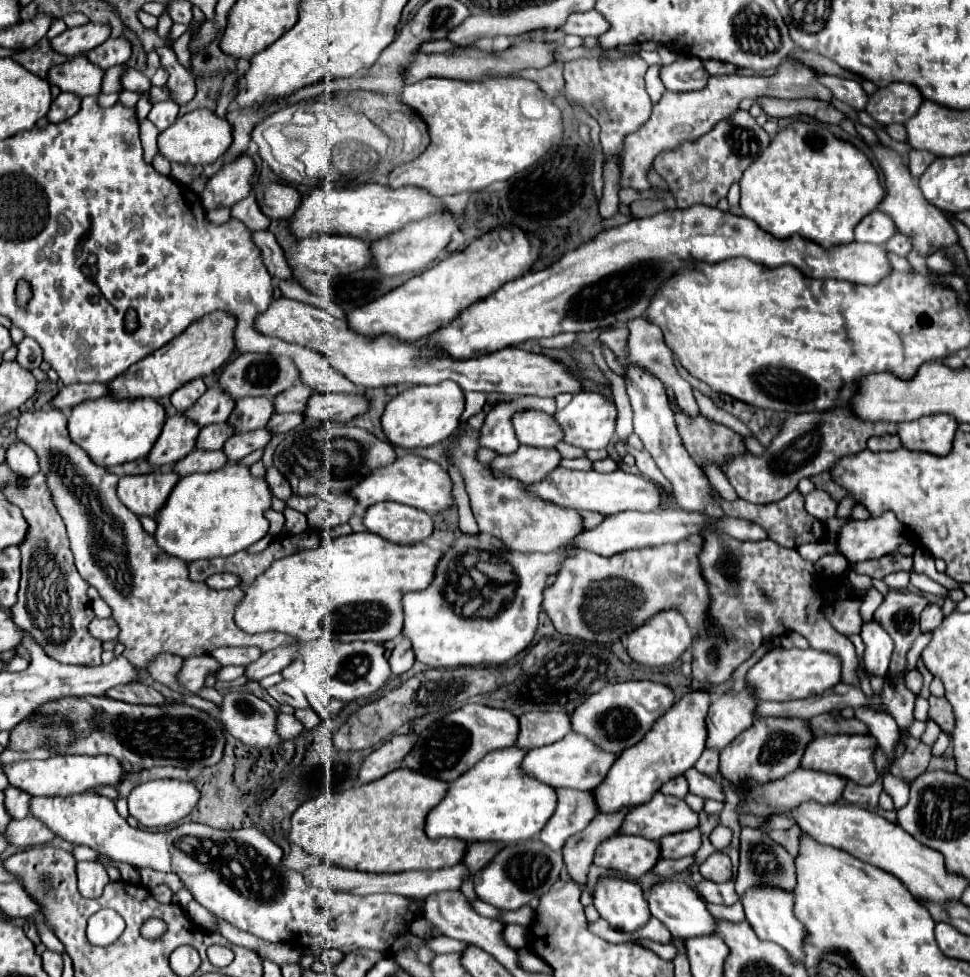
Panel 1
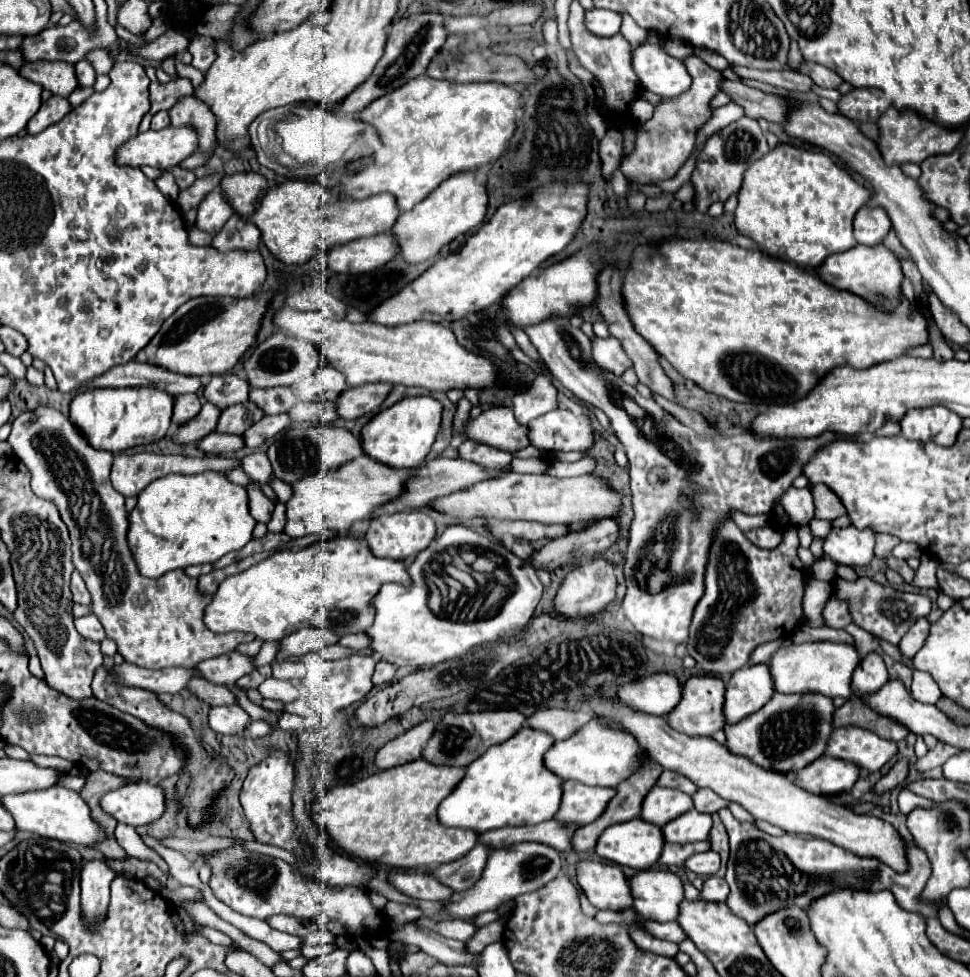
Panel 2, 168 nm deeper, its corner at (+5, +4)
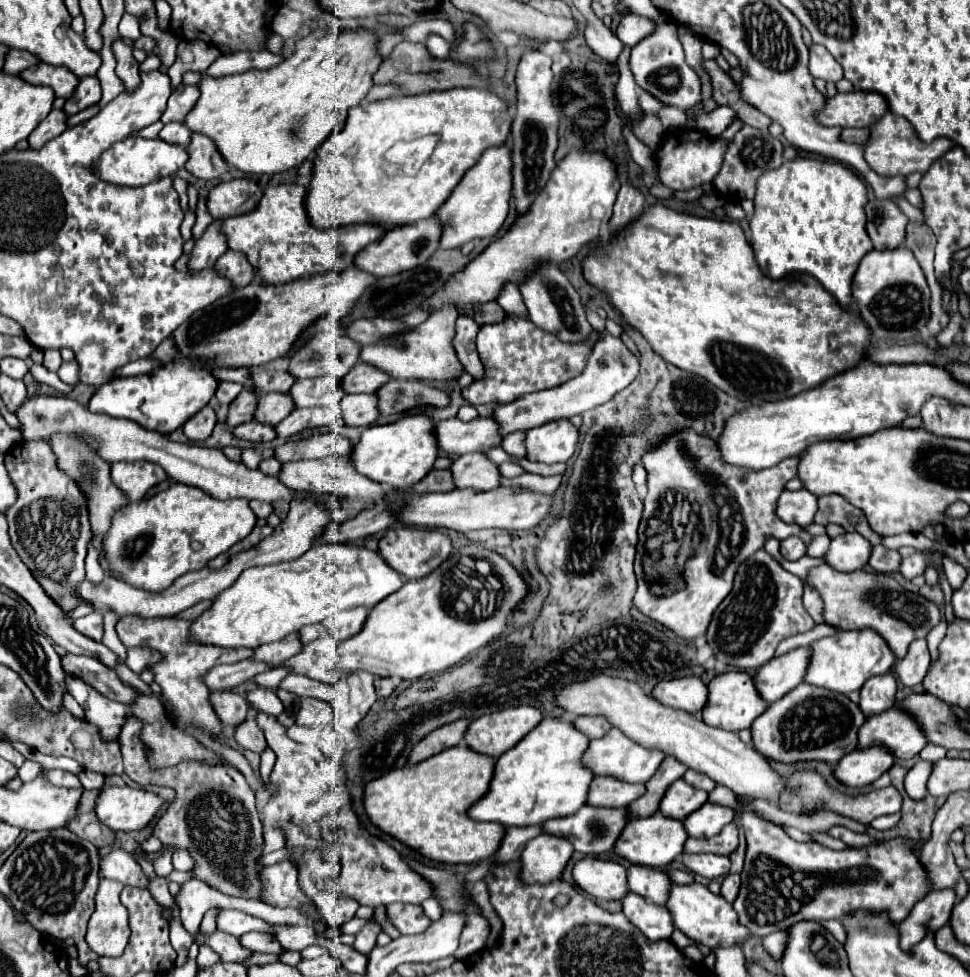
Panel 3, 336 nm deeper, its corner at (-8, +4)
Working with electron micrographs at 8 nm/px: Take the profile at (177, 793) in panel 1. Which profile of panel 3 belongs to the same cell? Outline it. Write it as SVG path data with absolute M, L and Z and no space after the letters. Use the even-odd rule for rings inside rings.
M102 788L94 812L102 824L112 830L132 832L144 828L162 806L162 798L142 788Z

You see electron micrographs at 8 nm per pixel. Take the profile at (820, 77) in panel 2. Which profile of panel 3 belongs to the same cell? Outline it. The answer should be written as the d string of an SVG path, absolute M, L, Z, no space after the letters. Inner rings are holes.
M812 42L810 44L810 74L826 82L838 82L842 78L842 68L822 44Z

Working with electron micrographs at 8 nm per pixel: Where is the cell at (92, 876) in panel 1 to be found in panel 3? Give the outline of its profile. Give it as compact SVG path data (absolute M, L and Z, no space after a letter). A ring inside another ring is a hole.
M100 880L96 894L96 910L88 920L86 942L92 952L100 956L120 956L128 944L130 928L126 922L126 908L120 902L120 882Z

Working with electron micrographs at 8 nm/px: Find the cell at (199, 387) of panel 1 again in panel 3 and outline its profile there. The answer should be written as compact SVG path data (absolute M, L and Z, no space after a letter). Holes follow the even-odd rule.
M210 406L202 408L194 418L190 418L186 424L184 424L184 434L188 436L188 440L192 442L198 442L198 440L206 440L212 430L216 426L216 414Z

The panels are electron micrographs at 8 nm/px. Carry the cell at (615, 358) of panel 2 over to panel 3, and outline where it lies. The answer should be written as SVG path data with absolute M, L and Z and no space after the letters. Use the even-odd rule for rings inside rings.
M606 334L602 338L602 342L598 342L598 346L594 346L594 352L588 360L584 374L580 374L578 378L574 378L558 388L524 394L508 404L498 404L492 412L492 418L498 422L498 426L500 426L498 434L502 438L512 432L526 432L534 426L542 426L542 424L558 420L558 418L572 418L576 414L582 414L586 410L606 404L610 398L614 398L614 394L624 390L636 378L636 374L638 374L638 358L624 346L624 342L620 338Z

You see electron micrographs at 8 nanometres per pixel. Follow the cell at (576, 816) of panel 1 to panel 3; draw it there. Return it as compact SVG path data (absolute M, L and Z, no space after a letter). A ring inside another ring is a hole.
M598 776L588 794L592 806L628 806L646 792L644 784L626 784L614 776Z

